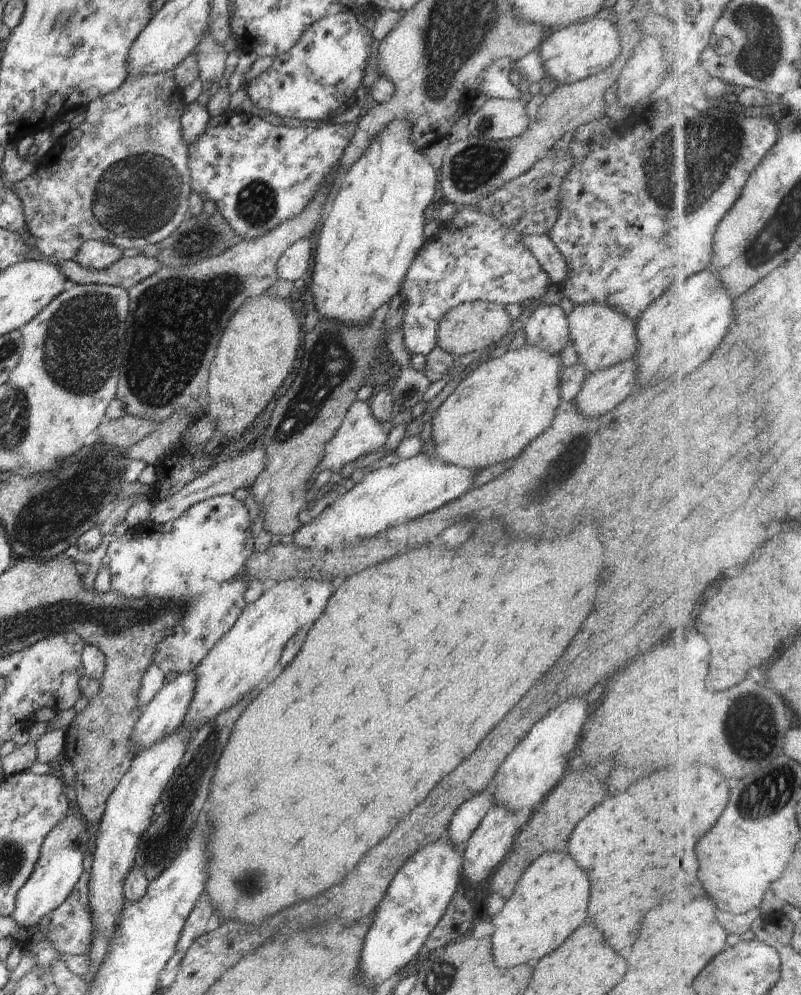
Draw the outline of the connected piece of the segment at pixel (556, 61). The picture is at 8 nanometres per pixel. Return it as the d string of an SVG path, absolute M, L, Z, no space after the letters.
M592 18L578 21L544 39L539 46L545 77L561 84L575 83L612 67L623 44L614 18Z

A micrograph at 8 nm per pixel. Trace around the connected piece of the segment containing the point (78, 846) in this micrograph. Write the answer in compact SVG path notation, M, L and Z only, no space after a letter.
M67 815L46 834L41 846L41 853L35 864L33 873L15 896L15 909L10 917L16 926L26 929L38 926L40 920L56 910L72 892L80 875L84 872L82 862L88 849L88 824L83 817Z

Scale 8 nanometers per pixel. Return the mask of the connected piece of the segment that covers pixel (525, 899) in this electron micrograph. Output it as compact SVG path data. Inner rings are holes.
M568 852L542 853L522 873L512 896L503 909L491 917L497 926L491 935L494 964L509 969L518 964L532 964L556 950L578 926L586 922L590 884L584 872Z

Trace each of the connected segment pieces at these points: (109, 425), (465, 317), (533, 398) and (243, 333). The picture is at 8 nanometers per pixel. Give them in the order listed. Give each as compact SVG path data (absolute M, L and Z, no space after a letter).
M125 415L117 420L103 421L99 425L95 436L104 444L125 449L152 434L154 429L155 426L152 420Z
M474 301L455 306L438 323L437 345L455 358L470 354L474 350L480 350L484 353L487 347L499 345L501 338L508 334L508 328L512 323L504 307L504 305L490 301Z
M526 343L520 350L506 352L504 355L495 359L485 357L481 364L466 375L464 379L456 386L454 392L447 397L444 402L436 409L435 415L431 418L431 439L435 444L435 452L444 461L453 465L458 465L467 469L485 469L496 463L511 463L537 436L540 436L550 426L554 415L558 415L559 405L562 400L559 395L559 372L563 370L562 362L558 355L551 355L544 349L532 346Z
M261 294L257 297L250 297L230 318L222 340L218 344L215 357L209 368L209 379L207 382L208 406L206 418L215 422L216 436L212 444L222 441L222 436L236 438L254 418L264 410L264 407L272 397L274 392L280 388L282 380L290 374L296 352L300 346L300 324L299 320L290 309L290 305L280 297Z

